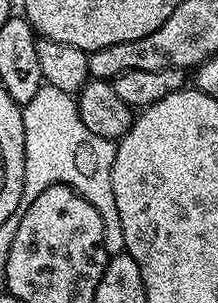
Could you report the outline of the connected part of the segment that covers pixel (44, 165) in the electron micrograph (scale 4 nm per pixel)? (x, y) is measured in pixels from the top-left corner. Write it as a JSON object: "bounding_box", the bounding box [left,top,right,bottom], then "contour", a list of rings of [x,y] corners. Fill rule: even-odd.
{"bounding_box":[22,84,123,251],"contour":[[[42,84],[29,99],[27,105],[22,106],[23,130],[25,131],[25,175],[23,176],[23,201],[29,203],[41,195],[51,185],[69,185],[77,190],[89,203],[93,203],[95,210],[103,220],[103,245],[108,251],[123,249],[123,232],[121,219],[117,215],[117,203],[113,199],[113,183],[111,182],[111,168],[115,158],[116,142],[106,141],[101,135],[93,135],[89,127],[81,121],[79,106],[76,98],[65,91],[57,91],[57,87]]]}

